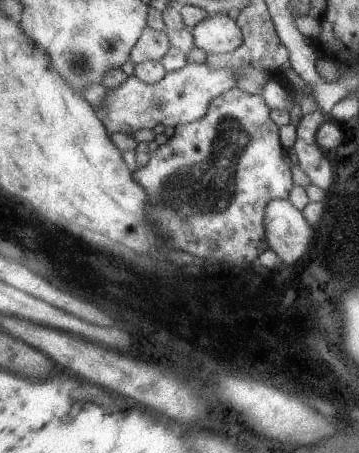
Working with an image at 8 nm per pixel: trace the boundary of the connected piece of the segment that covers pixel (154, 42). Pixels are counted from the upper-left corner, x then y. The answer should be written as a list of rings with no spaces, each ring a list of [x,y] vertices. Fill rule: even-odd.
[[[148,27],[142,39],[139,40],[139,44],[135,46],[132,61],[136,65],[151,60],[163,61],[165,56],[171,52],[171,48],[174,46],[167,32]]]

